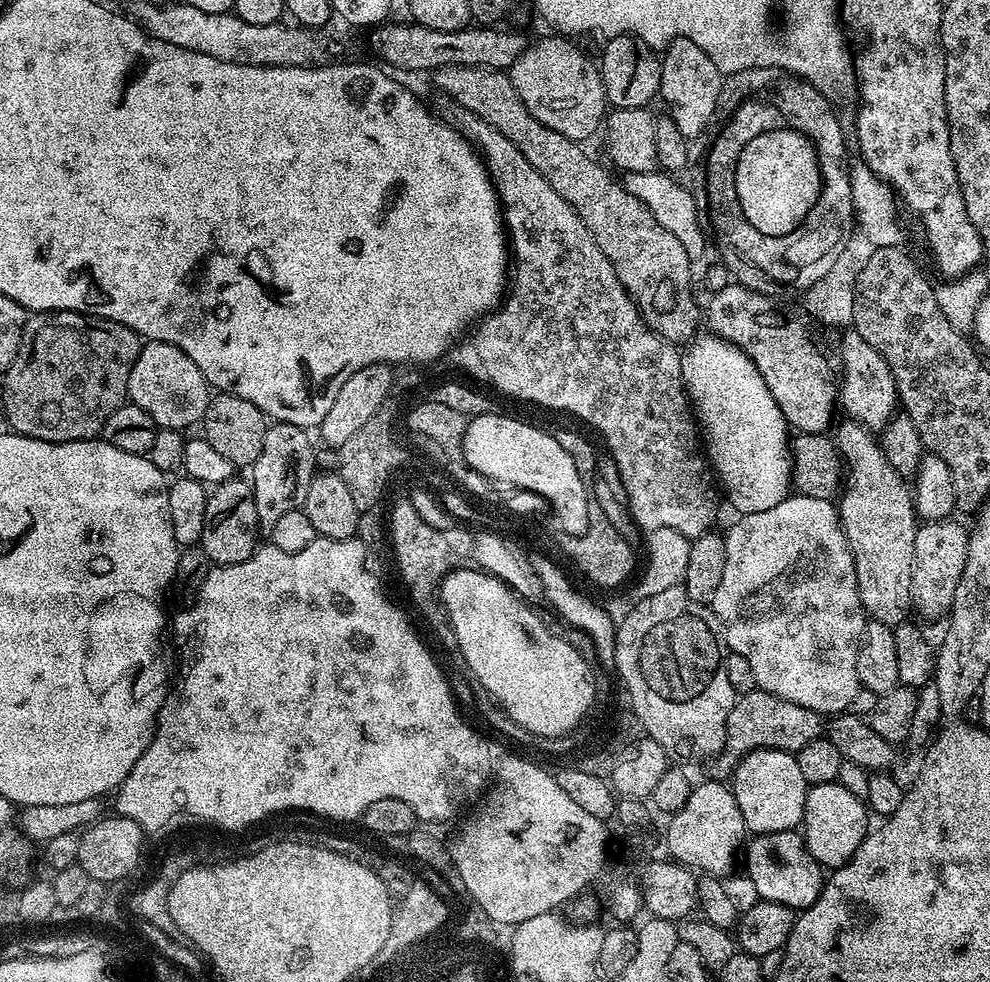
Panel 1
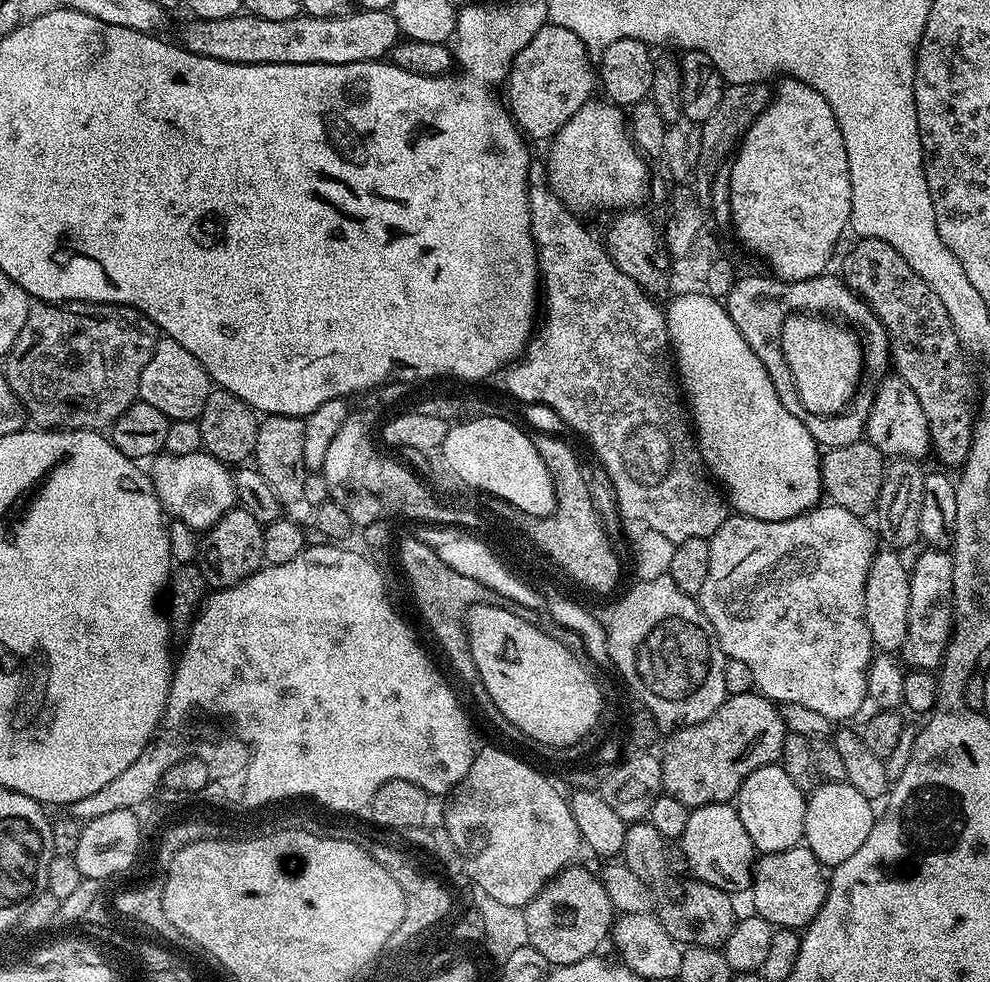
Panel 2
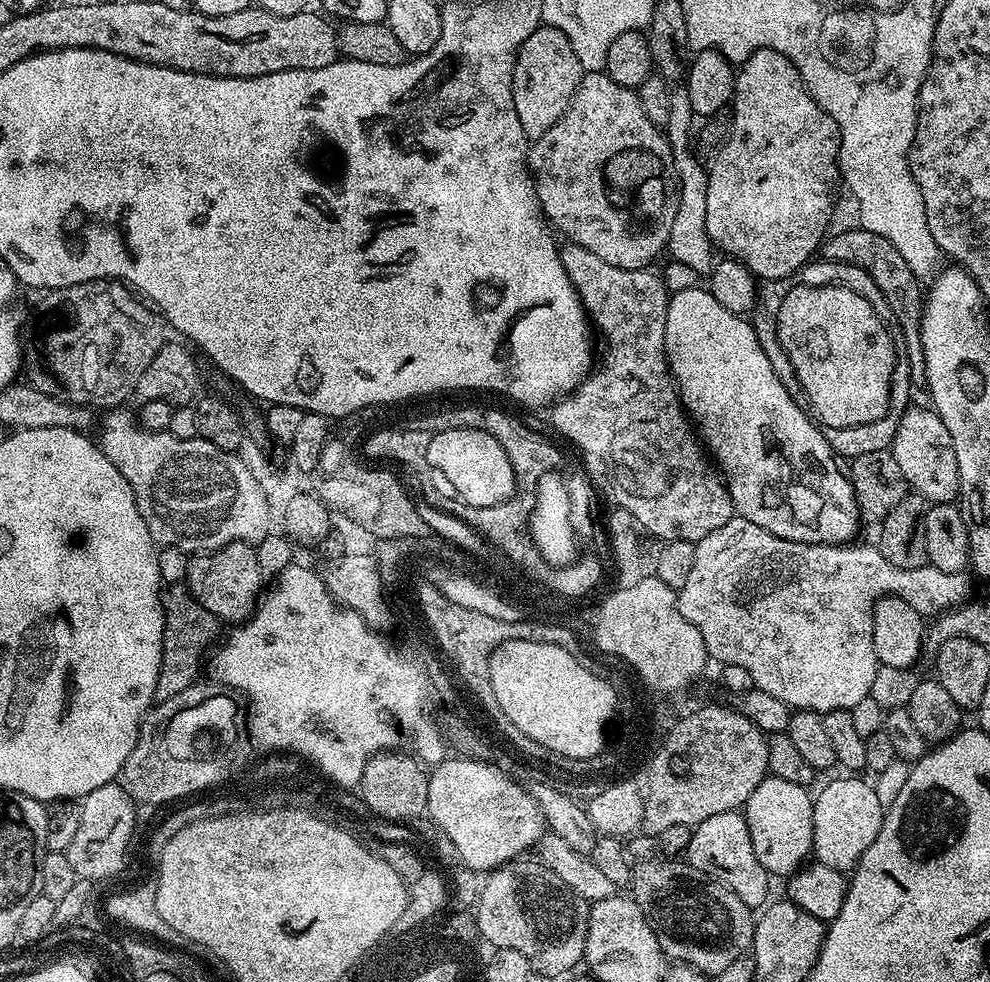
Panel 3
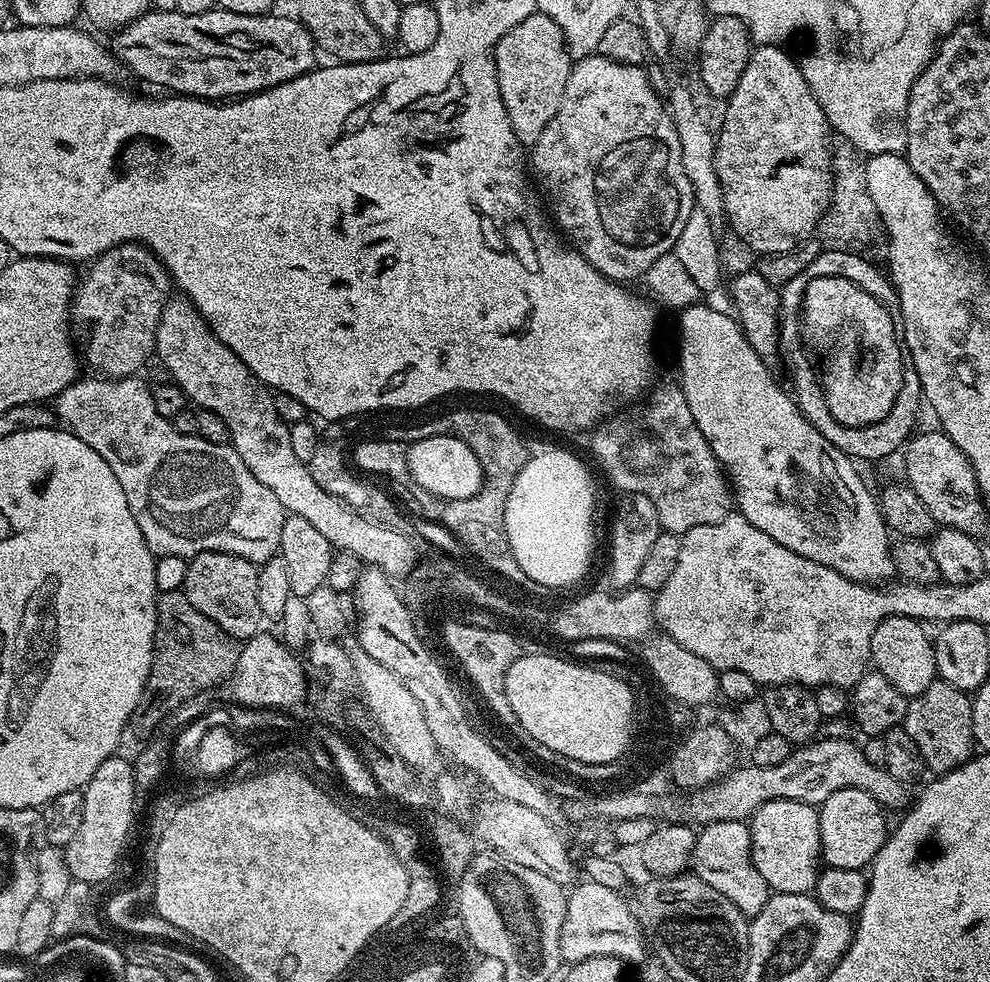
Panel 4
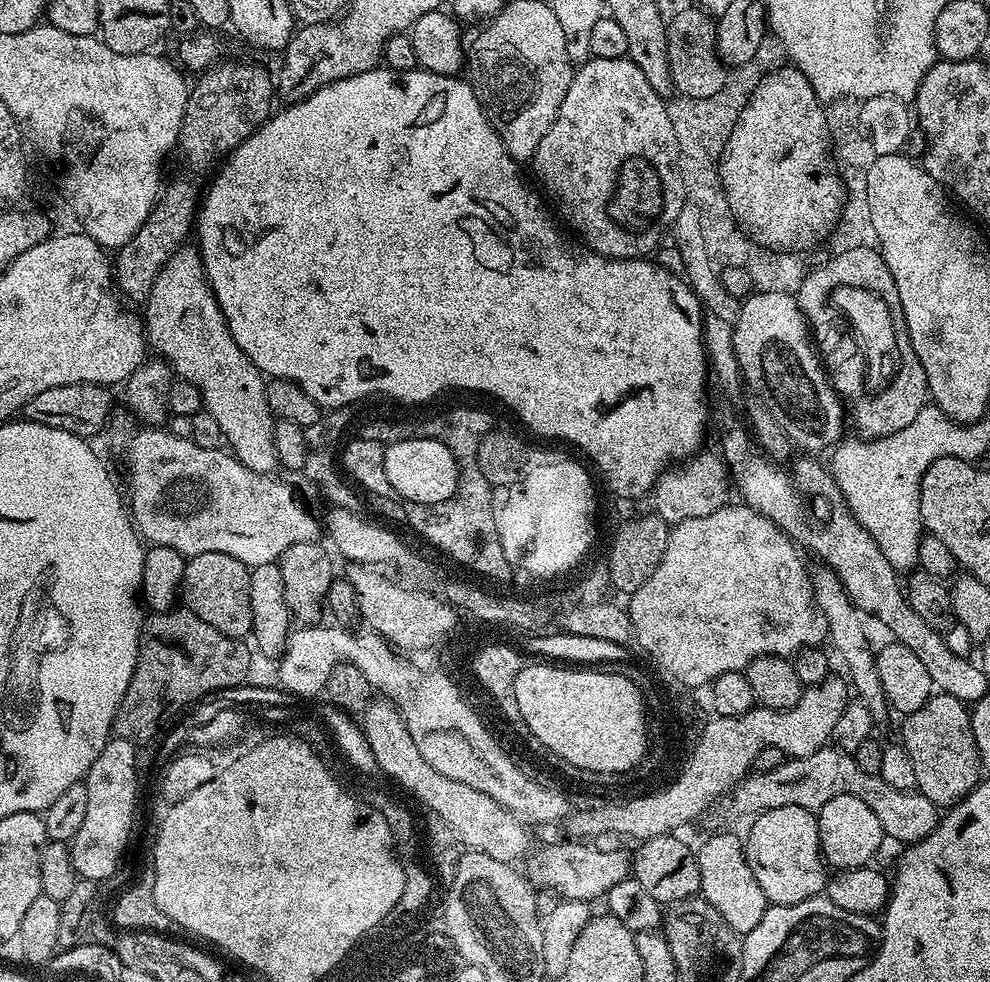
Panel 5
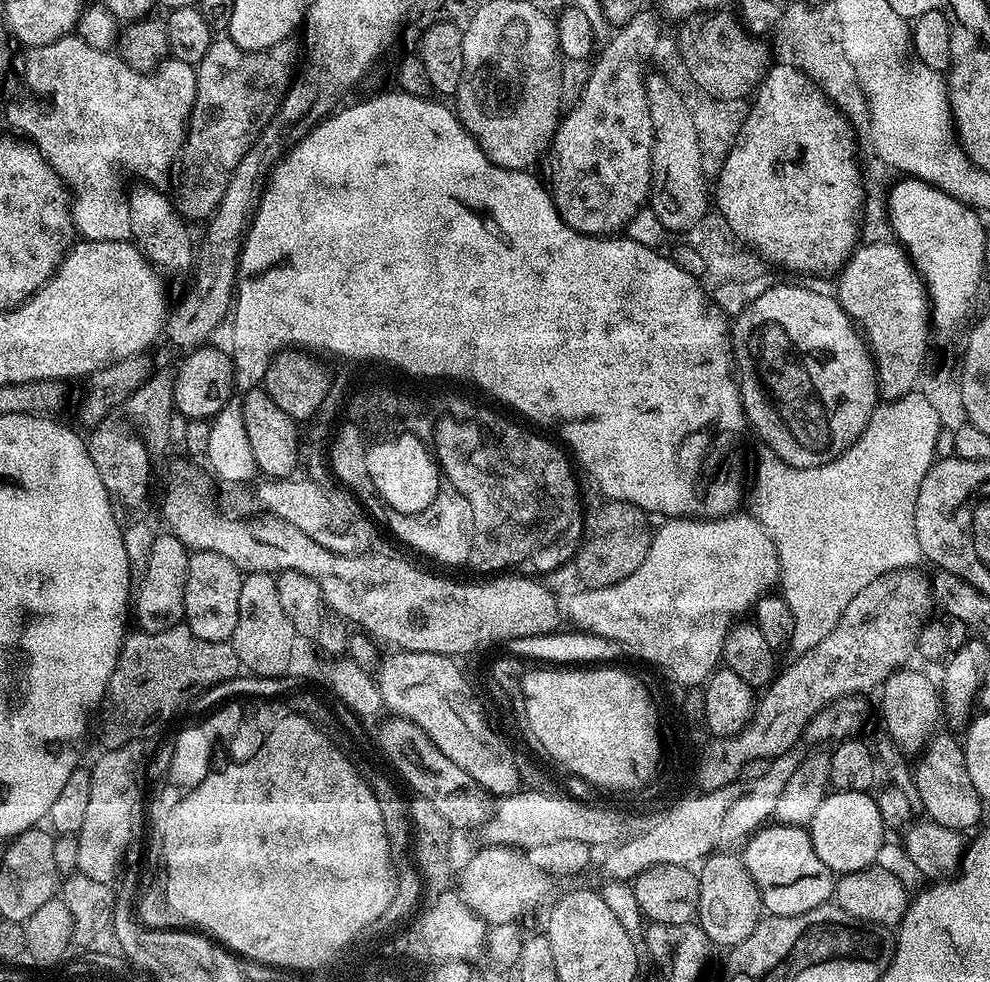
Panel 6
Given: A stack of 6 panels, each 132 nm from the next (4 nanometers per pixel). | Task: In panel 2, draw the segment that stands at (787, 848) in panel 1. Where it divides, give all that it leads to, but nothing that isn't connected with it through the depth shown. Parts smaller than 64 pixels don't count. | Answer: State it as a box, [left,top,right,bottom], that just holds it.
[750,846,828,930]

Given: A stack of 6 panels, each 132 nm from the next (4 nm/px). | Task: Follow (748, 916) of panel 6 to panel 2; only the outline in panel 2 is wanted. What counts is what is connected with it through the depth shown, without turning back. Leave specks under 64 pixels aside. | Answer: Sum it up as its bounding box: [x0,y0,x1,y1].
[678,803,758,894]

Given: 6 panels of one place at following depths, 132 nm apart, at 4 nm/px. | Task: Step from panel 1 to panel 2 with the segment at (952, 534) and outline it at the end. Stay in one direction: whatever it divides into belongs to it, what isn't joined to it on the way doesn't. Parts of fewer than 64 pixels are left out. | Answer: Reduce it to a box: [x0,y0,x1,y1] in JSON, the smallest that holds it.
[902,548,954,670]

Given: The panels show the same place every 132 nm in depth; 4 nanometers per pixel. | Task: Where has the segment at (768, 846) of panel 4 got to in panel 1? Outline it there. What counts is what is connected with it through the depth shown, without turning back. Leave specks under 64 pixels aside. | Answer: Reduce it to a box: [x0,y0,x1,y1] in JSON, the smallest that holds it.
[730,748,809,834]

